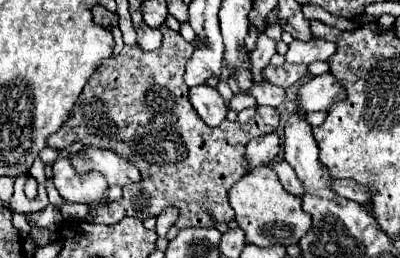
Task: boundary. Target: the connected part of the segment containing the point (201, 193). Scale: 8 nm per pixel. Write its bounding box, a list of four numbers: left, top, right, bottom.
[48,24,280,228]

